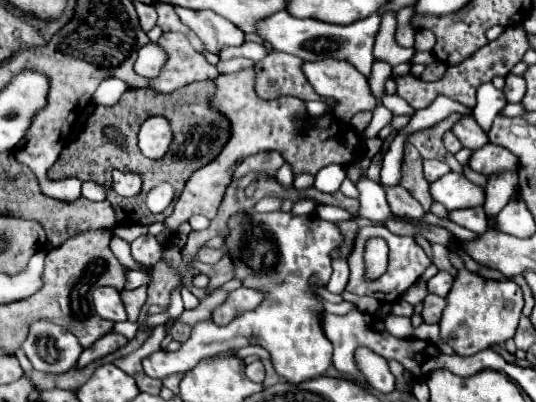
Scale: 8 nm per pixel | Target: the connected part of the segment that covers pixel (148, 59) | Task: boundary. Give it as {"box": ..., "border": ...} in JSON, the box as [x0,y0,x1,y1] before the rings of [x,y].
{"box":[134,42,168,78],"border":[[[150,42],[140,48],[138,58],[134,62],[134,72],[144,78],[156,78],[166,64],[168,54],[164,48],[160,48],[156,42]]]}

